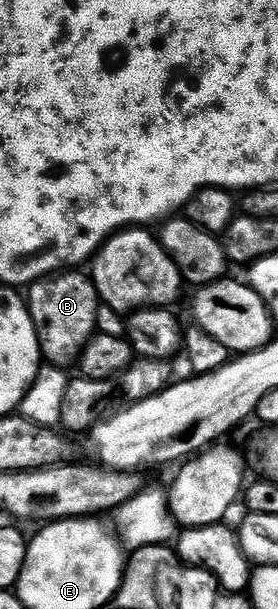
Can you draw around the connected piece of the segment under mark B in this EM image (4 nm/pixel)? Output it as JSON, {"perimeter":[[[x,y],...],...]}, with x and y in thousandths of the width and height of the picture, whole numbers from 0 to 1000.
{"perimeter":[[[237,443],[219,450],[183,450],[155,458],[122,461],[104,468],[101,504],[108,521],[122,530],[122,540],[137,550],[137,567],[151,570],[151,583],[183,599],[241,601],[237,598],[270,596],[273,583],[295,575],[309,560],[342,550],[353,537],[353,478],[338,468],[335,458],[309,453],[295,443]]]}

